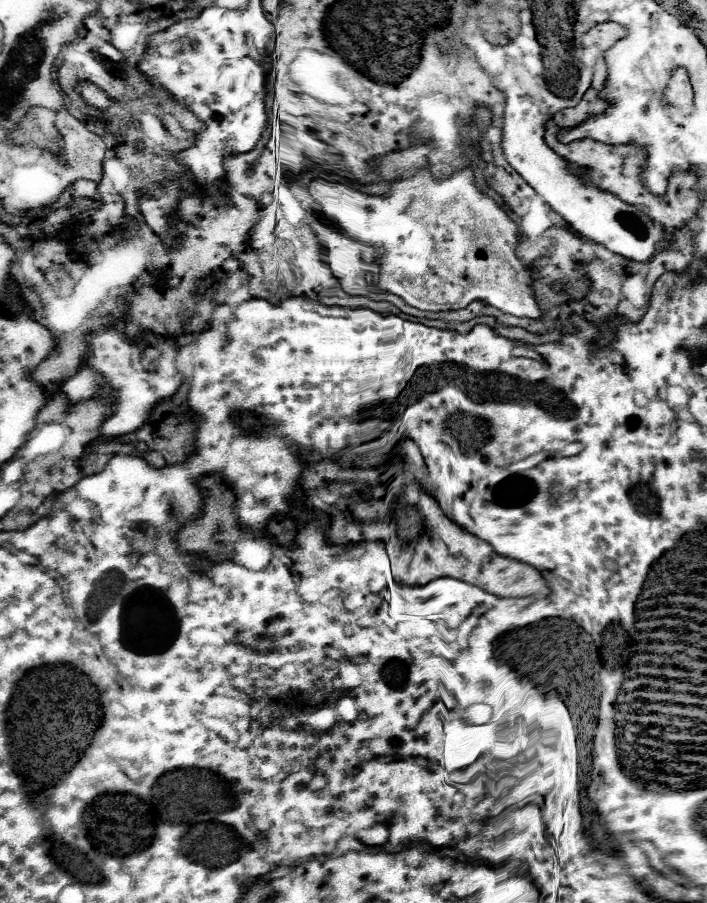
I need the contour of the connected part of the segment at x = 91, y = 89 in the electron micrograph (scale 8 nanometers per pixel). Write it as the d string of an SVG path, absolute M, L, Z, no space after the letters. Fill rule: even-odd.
M76 82L76 92L82 96L86 106L107 109L113 104L107 94L92 82Z

